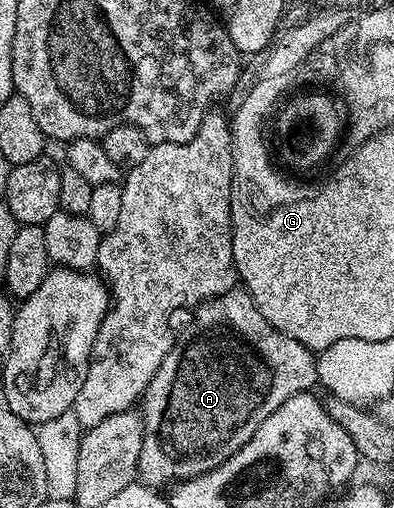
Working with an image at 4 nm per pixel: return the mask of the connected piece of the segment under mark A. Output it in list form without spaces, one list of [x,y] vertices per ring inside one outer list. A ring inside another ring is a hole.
[[[237,285],[232,290],[201,303],[199,307],[195,308],[193,315],[196,316],[193,317],[192,324],[181,335],[179,332],[175,336],[170,353],[166,353],[162,365],[158,365],[158,373],[154,373],[150,385],[142,396],[144,436],[136,470],[143,482],[157,489],[163,488],[163,483],[175,485],[181,483],[183,479],[193,479],[202,473],[210,473],[210,469],[214,469],[230,457],[234,457],[234,453],[238,453],[242,449],[242,445],[246,445],[246,441],[250,441],[250,437],[254,437],[258,425],[262,425],[262,421],[266,421],[266,417],[270,417],[270,413],[274,413],[274,409],[278,409],[278,405],[282,405],[282,401],[290,401],[290,397],[303,391],[311,392],[312,386],[317,386],[318,383],[316,378],[317,356],[306,345],[294,341],[294,337],[286,337],[281,331],[274,329],[274,325],[270,325],[270,321],[266,321],[266,317],[262,317],[258,305],[250,298],[243,286]]]

